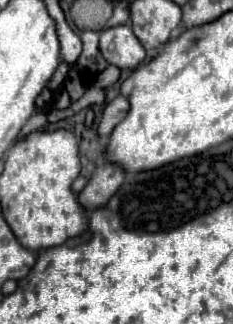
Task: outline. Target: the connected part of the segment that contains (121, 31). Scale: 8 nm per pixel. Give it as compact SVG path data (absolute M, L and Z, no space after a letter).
M118 25L102 31L100 51L104 59L118 69L136 69L146 57L146 51L138 37L134 37L130 25Z

